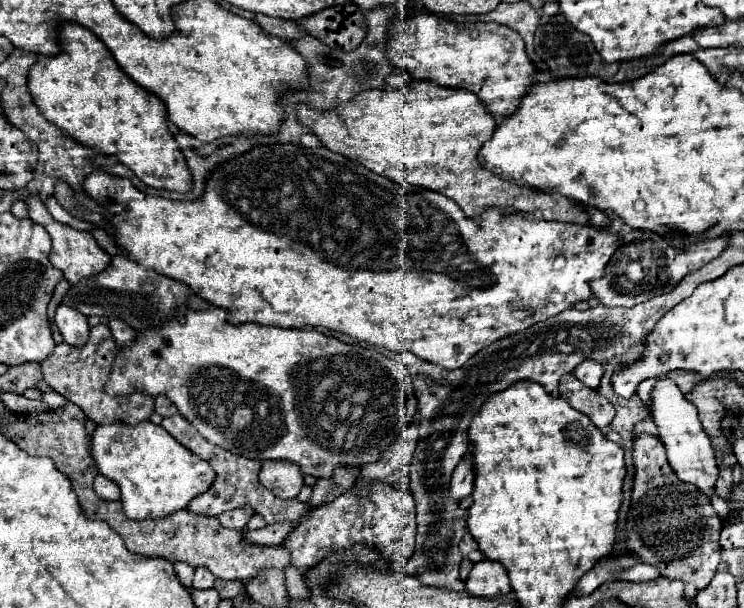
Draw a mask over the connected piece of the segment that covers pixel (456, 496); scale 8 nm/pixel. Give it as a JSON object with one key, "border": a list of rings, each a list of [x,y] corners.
{"border":[[[466,457],[458,463],[458,467],[454,469],[454,475],[450,479],[450,497],[454,501],[462,501],[464,497],[468,497],[472,493],[472,461]]]}

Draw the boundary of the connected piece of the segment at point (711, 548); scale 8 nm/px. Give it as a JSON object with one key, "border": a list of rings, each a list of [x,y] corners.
{"border":[[[650,433],[636,435],[632,461],[632,501],[624,525],[624,543],[628,551],[640,561],[654,565],[660,575],[668,579],[680,579],[684,583],[692,581],[698,589],[708,587],[720,563],[722,547],[718,541],[724,525],[722,519],[694,485],[678,481],[678,475],[666,461],[666,451],[658,437]]]}

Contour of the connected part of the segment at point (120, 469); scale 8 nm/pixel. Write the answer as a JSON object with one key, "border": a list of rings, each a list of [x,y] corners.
{"border":[[[150,421],[138,425],[110,423],[96,425],[90,435],[90,457],[100,475],[114,481],[122,491],[122,507],[130,519],[156,519],[166,517],[178,509],[186,509],[188,501],[204,493],[212,481],[212,467],[180,445],[166,429]]]}

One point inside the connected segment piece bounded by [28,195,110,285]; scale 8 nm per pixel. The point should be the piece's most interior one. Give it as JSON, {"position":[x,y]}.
{"position":[76,254]}

